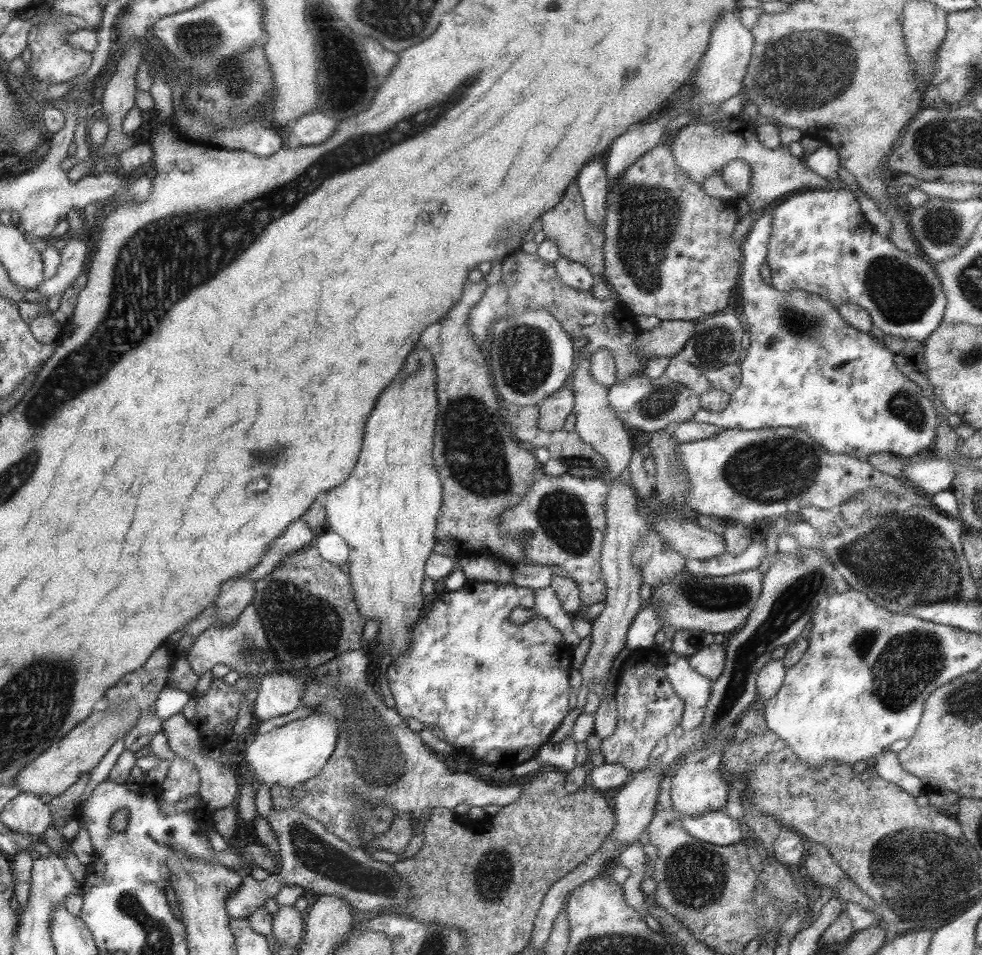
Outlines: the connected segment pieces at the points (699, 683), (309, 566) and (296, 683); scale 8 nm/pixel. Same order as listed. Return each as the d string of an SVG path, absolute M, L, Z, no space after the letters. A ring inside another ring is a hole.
M673 652L668 653L664 675L672 692L683 702L679 725L684 732L691 732L703 720L712 681L689 668L686 657Z
M313 544L301 551L289 554L277 567L273 568L273 571L263 579L257 580L251 605L255 607L263 632L265 632L265 638L269 646L273 648L273 652L277 654L277 660L281 662L279 666L283 670L299 668L299 666L317 667L331 660L333 656L339 655L340 652L360 650L364 644L361 634L365 621L361 619L353 603L349 575L341 572L337 565L321 559Z
M289 672L269 673L257 685L257 696L251 704L251 713L262 721L283 716L301 704L303 690L305 678Z

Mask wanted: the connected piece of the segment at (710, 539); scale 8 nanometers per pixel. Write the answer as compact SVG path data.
M648 515L651 531L655 531L664 538L669 550L677 552L685 560L713 559L721 556L725 551L724 538L711 531L707 531L690 520L676 519L673 515L662 517Z

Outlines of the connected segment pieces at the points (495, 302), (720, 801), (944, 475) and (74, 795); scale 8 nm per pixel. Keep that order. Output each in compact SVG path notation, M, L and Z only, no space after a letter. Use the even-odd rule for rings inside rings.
M502 282L486 285L481 298L469 309L468 331L477 347L485 340L485 334L495 321L505 314L506 290Z
M701 760L679 765L668 784L672 809L680 816L723 809L727 800L728 785L719 768L708 773Z
M921 458L910 462L900 472L904 482L930 497L947 490L956 473L956 464L945 459Z
M87 771L67 788L61 794L52 797L49 803L51 814L54 821L51 822L52 828L59 832L63 828L63 824L69 818L76 816L77 802L87 781L89 780L90 771Z

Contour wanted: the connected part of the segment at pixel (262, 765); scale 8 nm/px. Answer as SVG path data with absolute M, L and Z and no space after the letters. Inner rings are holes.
M313 713L254 735L251 742L244 746L244 760L260 786L288 789L305 782L322 769L333 752L336 736L335 722L327 716Z

